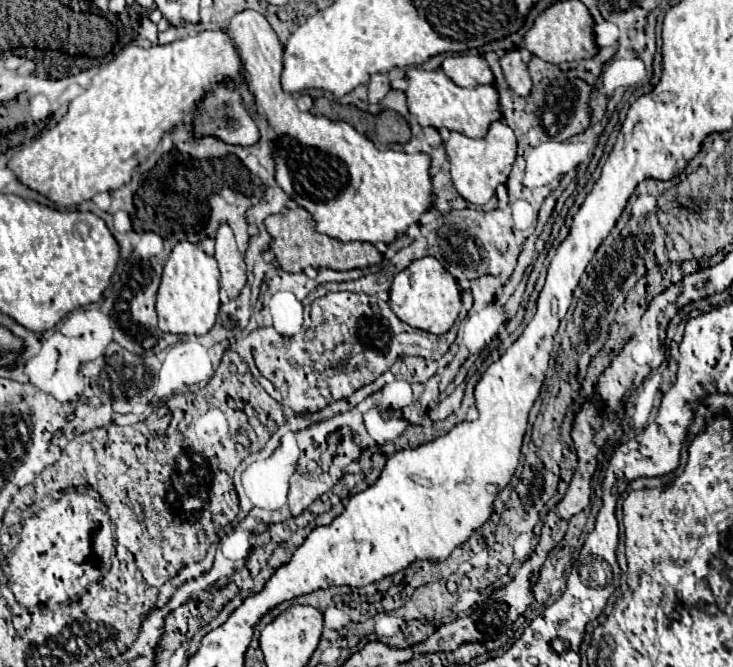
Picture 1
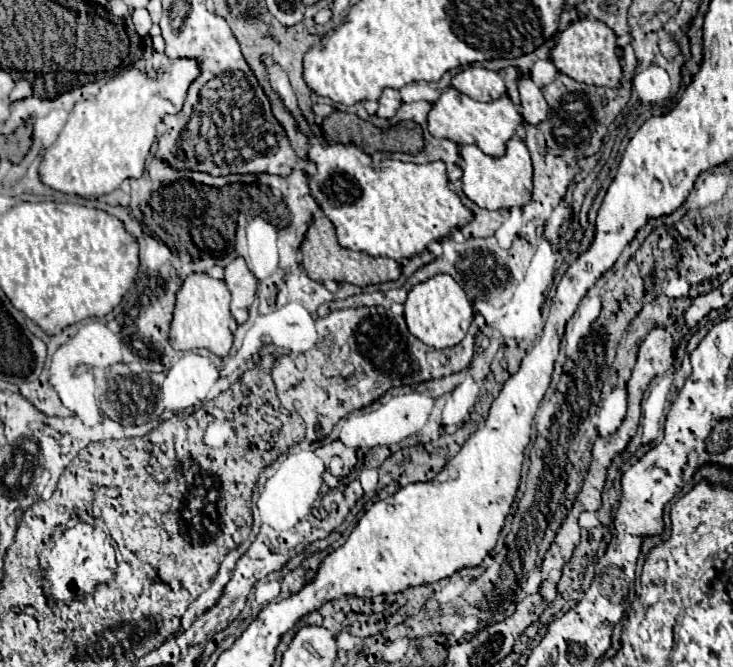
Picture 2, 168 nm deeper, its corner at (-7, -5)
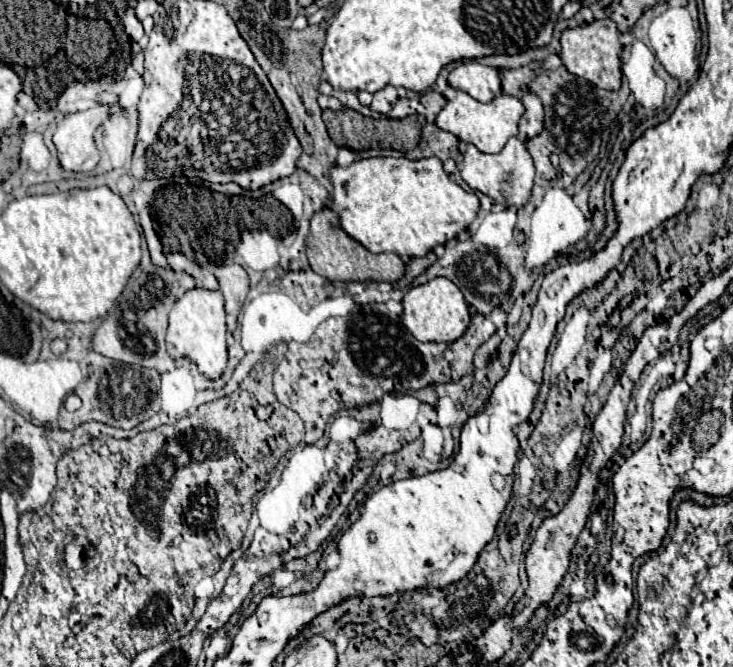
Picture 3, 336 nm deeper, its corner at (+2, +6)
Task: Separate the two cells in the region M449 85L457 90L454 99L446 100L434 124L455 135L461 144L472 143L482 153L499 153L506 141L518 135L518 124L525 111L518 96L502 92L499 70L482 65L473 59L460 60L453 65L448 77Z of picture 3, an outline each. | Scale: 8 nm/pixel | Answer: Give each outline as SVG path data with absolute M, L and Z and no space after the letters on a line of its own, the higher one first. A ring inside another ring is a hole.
M473 59L455 63L448 81L455 90L464 91L479 102L489 102L502 92L499 70Z
M457 90L456 95L442 105L434 118L434 124L437 128L455 135L461 144L472 143L482 153L494 154L499 153L511 137L518 135L519 120L525 111L518 96L501 92L489 102L479 102L464 91Z

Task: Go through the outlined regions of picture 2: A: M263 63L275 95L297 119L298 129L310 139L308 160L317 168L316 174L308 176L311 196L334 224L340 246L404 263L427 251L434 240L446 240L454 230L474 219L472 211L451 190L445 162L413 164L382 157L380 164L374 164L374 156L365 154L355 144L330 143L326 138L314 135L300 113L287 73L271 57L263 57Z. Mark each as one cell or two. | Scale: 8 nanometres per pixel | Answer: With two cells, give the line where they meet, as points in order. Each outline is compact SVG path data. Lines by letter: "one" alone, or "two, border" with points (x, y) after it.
A: one

